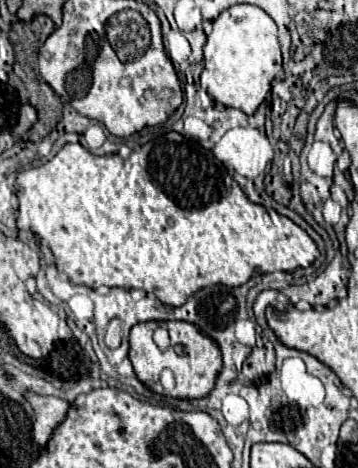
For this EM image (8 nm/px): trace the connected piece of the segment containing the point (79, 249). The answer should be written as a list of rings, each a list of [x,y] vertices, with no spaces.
[[[168,132],[156,140],[150,140],[148,144],[140,146],[130,154],[130,158],[120,158],[118,154],[108,156],[96,156],[90,150],[86,150],[82,144],[66,144],[50,162],[38,168],[30,168],[18,174],[18,200],[28,204],[28,214],[32,222],[32,232],[40,238],[46,238],[50,244],[50,250],[56,258],[56,268],[64,272],[74,284],[98,288],[98,286],[120,286],[120,288],[140,288],[146,292],[152,292],[162,304],[168,306],[182,306],[190,296],[194,296],[200,288],[222,284],[222,286],[242,286],[246,284],[254,274],[270,274],[276,270],[292,272],[296,268],[308,268],[318,258],[318,246],[316,242],[290,218],[277,213],[274,209],[266,209],[260,204],[252,204],[240,186],[234,182],[234,178],[228,174],[224,164],[216,160],[216,156],[210,150],[204,150],[194,140],[184,138],[182,134]]]

